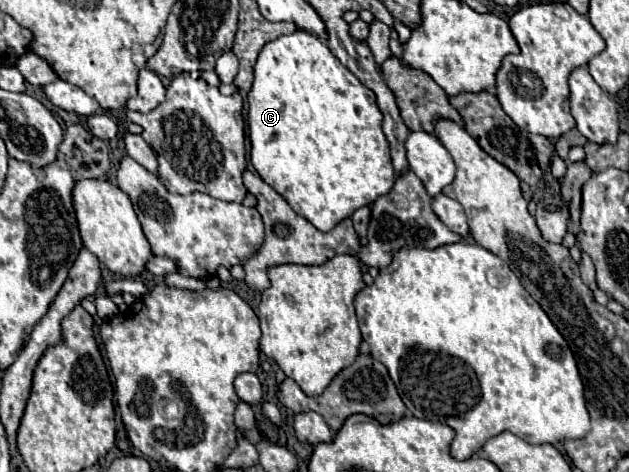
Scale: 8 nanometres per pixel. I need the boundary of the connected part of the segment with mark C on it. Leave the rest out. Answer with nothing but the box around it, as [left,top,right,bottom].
[248,29,394,231]

